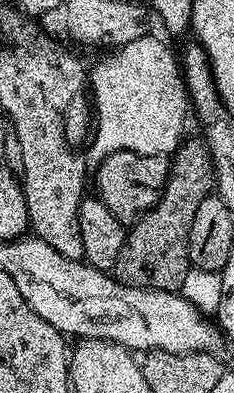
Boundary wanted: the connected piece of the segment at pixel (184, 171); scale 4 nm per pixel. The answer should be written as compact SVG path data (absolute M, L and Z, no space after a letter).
M184 140L173 154L162 197L126 230L123 250L113 270L114 276L122 285L172 291L182 286L191 265L189 231L193 227L193 215L197 215L197 207L201 207L204 199L212 196L216 185L211 150L202 140Z

